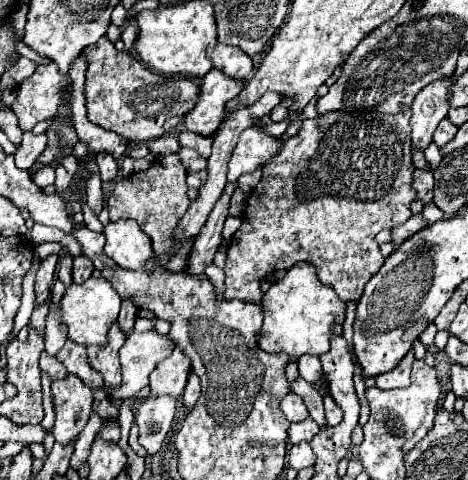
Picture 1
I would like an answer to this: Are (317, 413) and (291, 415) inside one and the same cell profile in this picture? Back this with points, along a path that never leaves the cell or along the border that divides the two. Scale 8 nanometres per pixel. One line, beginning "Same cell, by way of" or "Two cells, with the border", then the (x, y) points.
Two cells, with the border (291, 392), (295, 393), (296, 395), (299, 395), (302, 398), (302, 401), (304, 402), (306, 409), (308, 410), (309, 418)

